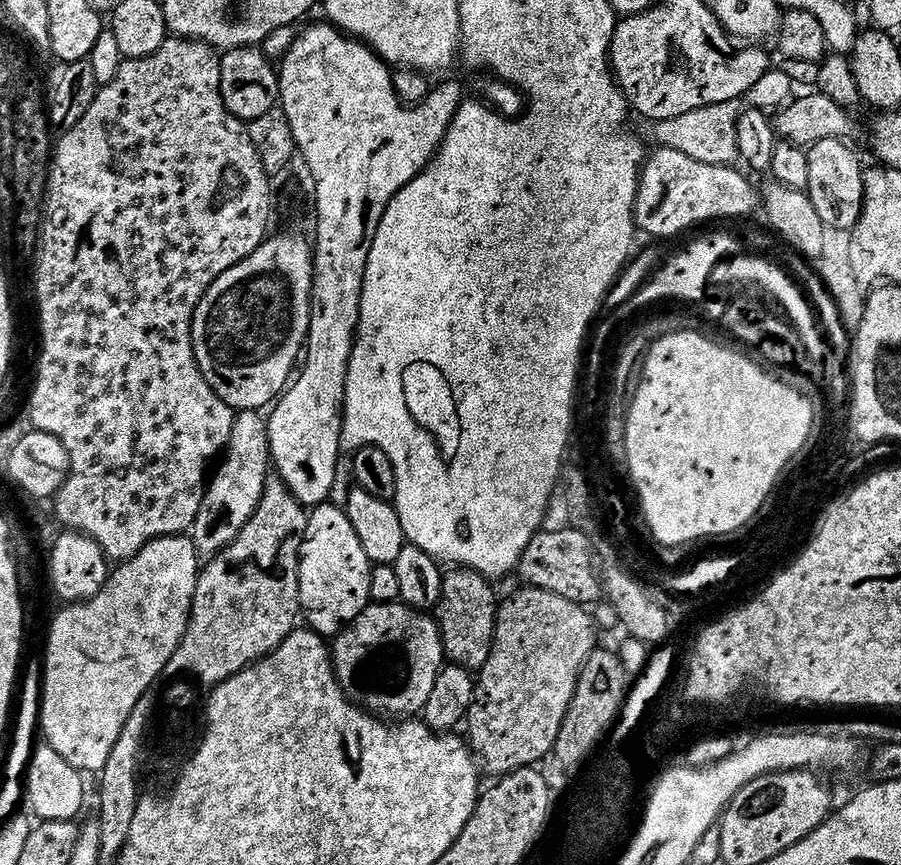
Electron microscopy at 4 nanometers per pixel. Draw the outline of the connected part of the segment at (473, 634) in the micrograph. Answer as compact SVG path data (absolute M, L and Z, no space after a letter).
M455 567L445 573L443 594L436 607L447 657L459 666L479 670L492 656L495 644L496 618L500 602L496 600L495 586L488 578L471 568Z

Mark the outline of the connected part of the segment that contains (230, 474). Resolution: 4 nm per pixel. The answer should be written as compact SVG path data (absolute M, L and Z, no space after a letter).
M243 409L236 418L232 439L227 449L224 461L218 474L213 475L206 491L206 499L202 507L201 515L212 523L206 530L210 534L211 542L216 546L224 546L232 543L245 528L246 524L257 515L259 506L264 499L267 489L268 472L272 470L272 459L270 455L270 444L268 438L268 420L267 417L257 409Z

